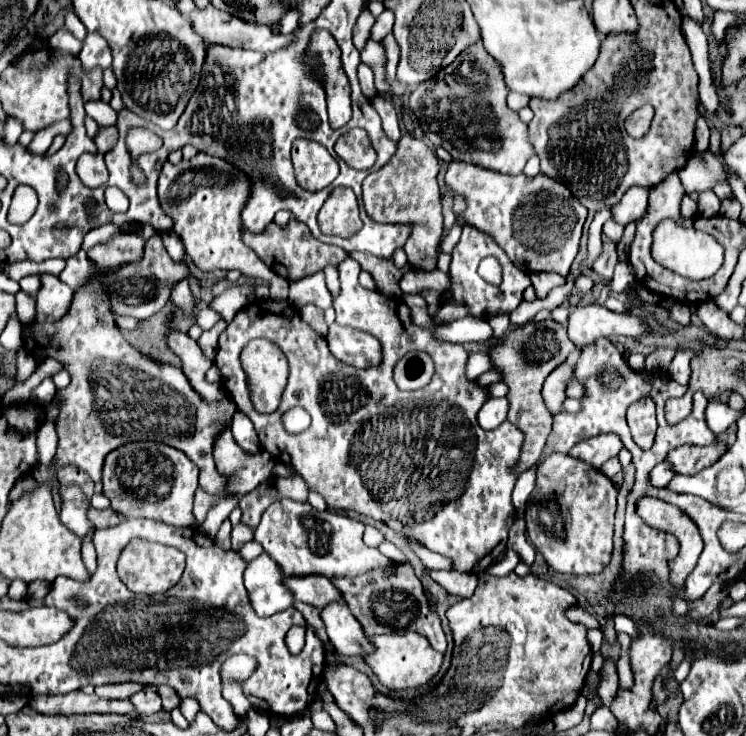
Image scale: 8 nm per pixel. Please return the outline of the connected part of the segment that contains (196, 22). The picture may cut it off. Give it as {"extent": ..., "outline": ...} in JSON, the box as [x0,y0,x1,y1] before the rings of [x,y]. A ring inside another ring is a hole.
{"extent":[190,6,292,52],"outline":[[[214,6],[204,10],[194,10],[190,14],[192,28],[196,34],[204,36],[204,40],[214,44],[242,46],[256,52],[274,52],[292,42],[290,36],[274,36],[266,24],[248,24],[228,12],[220,12]]]}

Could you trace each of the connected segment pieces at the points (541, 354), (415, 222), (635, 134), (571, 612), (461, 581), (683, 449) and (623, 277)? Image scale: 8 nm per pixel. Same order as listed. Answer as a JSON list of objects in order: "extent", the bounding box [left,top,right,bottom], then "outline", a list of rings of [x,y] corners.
[{"extent":[490,318,576,476],"outline":[[[546,318],[542,322],[528,322],[524,326],[510,330],[506,334],[504,342],[498,344],[490,352],[494,368],[504,374],[504,382],[510,388],[510,392],[508,392],[508,400],[510,400],[508,420],[514,422],[526,434],[520,462],[514,468],[516,476],[520,472],[524,472],[526,468],[530,468],[540,458],[542,448],[546,444],[546,436],[552,430],[552,412],[546,408],[546,404],[540,396],[542,382],[554,368],[558,368],[562,362],[566,362],[566,358],[570,356],[570,352],[574,348],[576,346],[570,342],[570,338],[566,334],[566,326],[558,324],[554,318]]]},{"extent":[364,134,442,270],"outline":[[[404,134],[398,142],[398,152],[392,160],[376,172],[370,172],[364,180],[364,206],[368,216],[376,223],[410,224],[412,234],[404,246],[408,264],[414,268],[432,270],[436,264],[436,248],[442,234],[442,204],[438,190],[438,158],[432,150],[416,140],[412,134]]]},{"extent":[626,104,654,138],"outline":[[[646,104],[646,106],[638,108],[630,118],[626,118],[626,132],[628,132],[632,138],[642,138],[642,136],[646,136],[648,130],[650,130],[652,116],[654,116],[652,106]]]},{"extent":[566,606,600,629],"outline":[[[572,606],[566,611],[566,616],[572,622],[584,624],[588,629],[600,629],[600,624],[594,616],[592,616],[580,606]]]},{"extent":[430,570,478,598],"outline":[[[430,570],[430,576],[440,586],[444,586],[450,594],[456,594],[456,596],[462,596],[462,598],[470,596],[474,592],[476,584],[478,584],[476,574],[472,574],[472,572],[456,572],[456,570],[452,570],[452,572],[444,574],[442,570]]]},{"extent":[666,442,726,476],"outline":[[[714,442],[710,446],[678,446],[672,452],[668,452],[666,462],[672,464],[672,470],[676,474],[684,474],[684,476],[692,476],[708,466],[712,466],[722,454],[724,454],[726,446],[720,442]]]},{"extent":[594,262,636,306],"outline":[[[619,262],[614,270],[613,279],[604,286],[600,297],[594,302],[594,305],[605,306],[605,302],[609,297],[609,292],[622,293],[626,286],[636,279],[634,270],[629,262]]]}]

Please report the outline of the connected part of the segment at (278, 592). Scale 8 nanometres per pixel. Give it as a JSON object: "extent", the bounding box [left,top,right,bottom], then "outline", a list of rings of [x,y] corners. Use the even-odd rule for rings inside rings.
{"extent":[244,552,294,616],"outline":[[[264,552],[248,564],[248,568],[244,572],[244,586],[248,590],[250,602],[252,602],[252,606],[254,606],[254,610],[256,610],[258,616],[272,616],[276,612],[282,612],[282,610],[290,608],[292,602],[294,602],[292,594],[282,586],[280,566],[268,554],[264,554]]]}

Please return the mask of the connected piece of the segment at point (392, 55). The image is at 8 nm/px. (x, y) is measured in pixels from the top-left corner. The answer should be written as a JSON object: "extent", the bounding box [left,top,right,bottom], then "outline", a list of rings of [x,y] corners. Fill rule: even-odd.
{"extent":[382,34,400,82],"outline":[[[388,34],[384,40],[382,40],[384,48],[386,48],[386,56],[388,56],[388,80],[392,82],[394,76],[396,76],[396,66],[398,66],[398,58],[400,58],[400,46],[398,42],[394,40],[392,34]]]}

